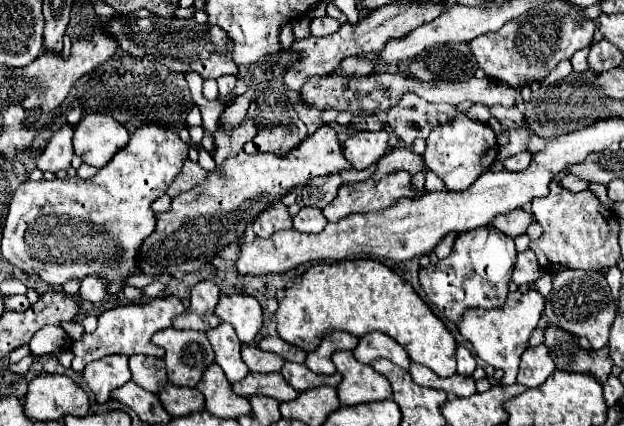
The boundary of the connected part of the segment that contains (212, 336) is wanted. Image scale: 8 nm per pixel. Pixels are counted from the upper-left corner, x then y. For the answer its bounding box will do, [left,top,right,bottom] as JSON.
[207,323,249,383]

